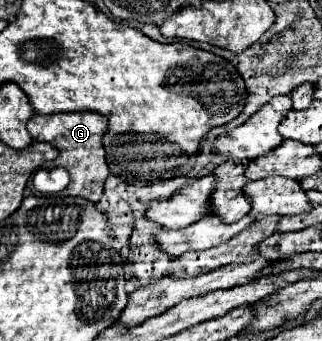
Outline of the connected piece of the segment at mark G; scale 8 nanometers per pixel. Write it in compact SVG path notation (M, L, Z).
M93 111L81 113L53 113L53 115L39 115L35 113L27 121L27 131L35 141L47 141L59 149L59 157L51 163L55 167L63 167L71 175L71 183L63 191L65 195L77 195L87 201L97 203L103 193L103 183L109 175L109 167L105 161L103 149L103 135L107 133L107 119Z

